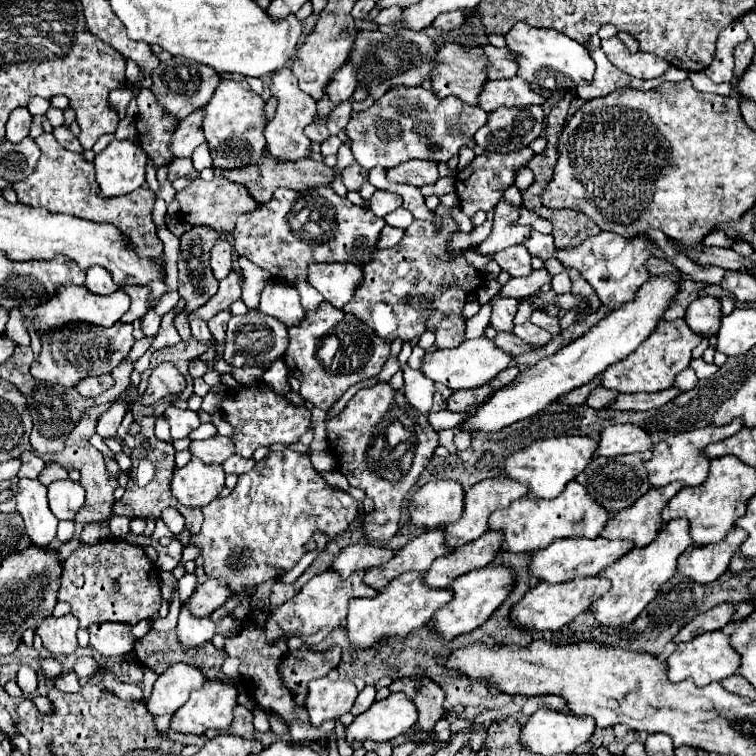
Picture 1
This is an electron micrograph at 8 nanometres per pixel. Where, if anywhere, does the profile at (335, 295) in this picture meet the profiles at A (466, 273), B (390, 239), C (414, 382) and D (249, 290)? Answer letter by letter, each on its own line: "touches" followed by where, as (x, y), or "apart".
A: touches (356, 289)
B: apart
C: apart
D: apart

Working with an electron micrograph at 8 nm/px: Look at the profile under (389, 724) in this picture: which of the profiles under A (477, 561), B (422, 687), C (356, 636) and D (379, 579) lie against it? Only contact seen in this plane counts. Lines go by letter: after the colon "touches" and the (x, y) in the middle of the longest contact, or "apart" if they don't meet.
A: apart
B: touches (412, 703)
C: apart
D: apart

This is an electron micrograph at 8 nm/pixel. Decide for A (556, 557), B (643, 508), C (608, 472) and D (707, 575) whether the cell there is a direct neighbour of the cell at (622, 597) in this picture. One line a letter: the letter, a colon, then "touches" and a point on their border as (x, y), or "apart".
A: touches (614, 560)
B: touches (652, 540)
C: apart
D: touches (678, 557)

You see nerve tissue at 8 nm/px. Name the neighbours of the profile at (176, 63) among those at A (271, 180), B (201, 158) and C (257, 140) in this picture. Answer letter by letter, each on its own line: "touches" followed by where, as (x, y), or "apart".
A: apart
B: apart
C: touches (213, 93)

